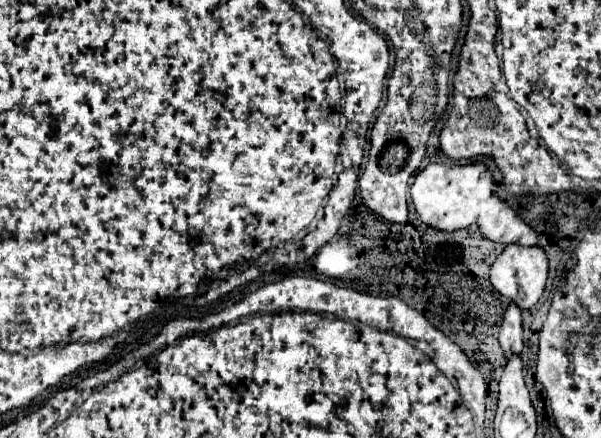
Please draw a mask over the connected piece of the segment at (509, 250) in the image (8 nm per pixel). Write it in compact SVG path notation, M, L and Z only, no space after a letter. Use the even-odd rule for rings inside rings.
M508 244L502 250L502 254L496 258L496 262L492 264L492 270L490 270L490 282L492 282L494 290L500 292L502 296L510 298L512 302L520 304L520 308L524 308L524 310L532 308L540 300L546 278L548 278L548 256L542 246Z

